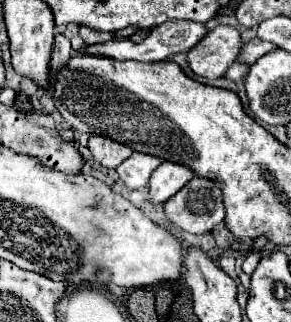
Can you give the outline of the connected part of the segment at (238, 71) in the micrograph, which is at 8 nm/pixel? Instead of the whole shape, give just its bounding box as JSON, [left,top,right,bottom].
[225,62,250,81]

